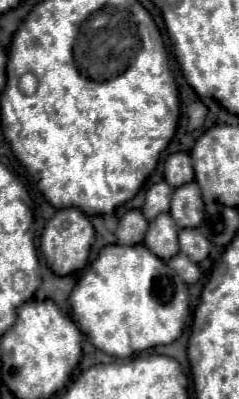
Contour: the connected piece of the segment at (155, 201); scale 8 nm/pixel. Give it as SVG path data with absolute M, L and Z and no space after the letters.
M165 181L155 183L147 189L147 201L143 205L143 215L151 221L155 219L159 213L169 213L169 201L173 195L173 187L169 187Z

